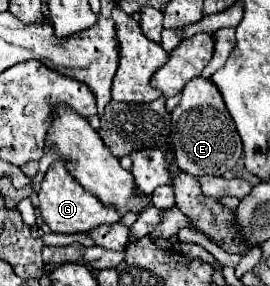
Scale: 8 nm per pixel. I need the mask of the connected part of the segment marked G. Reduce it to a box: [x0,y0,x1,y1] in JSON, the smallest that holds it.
[39,160,121,234]

